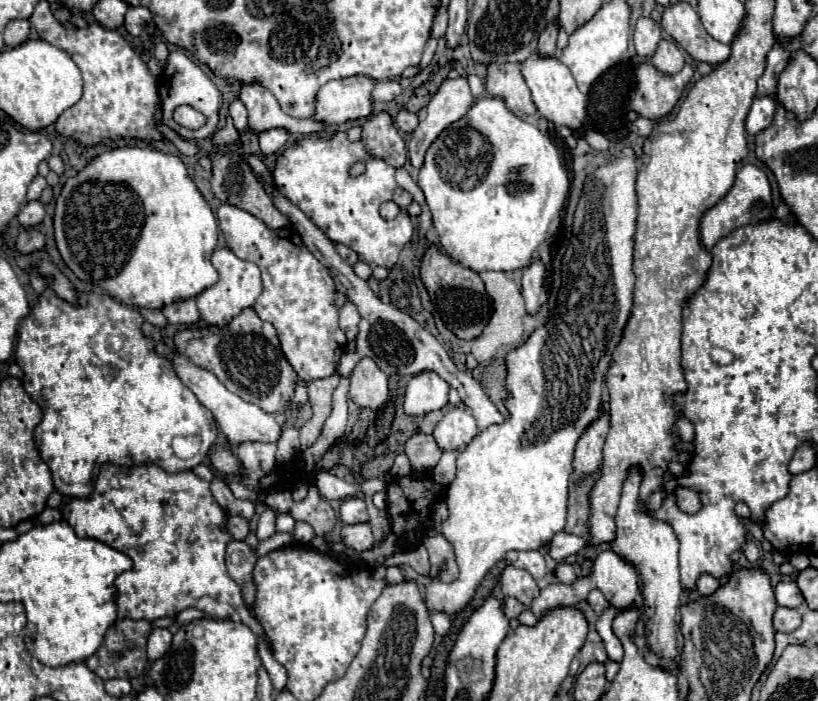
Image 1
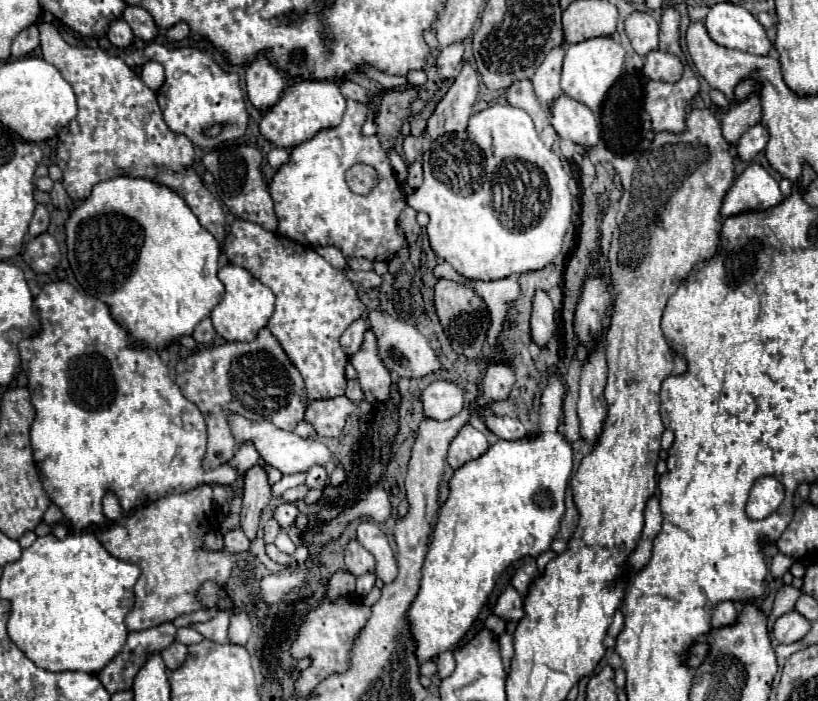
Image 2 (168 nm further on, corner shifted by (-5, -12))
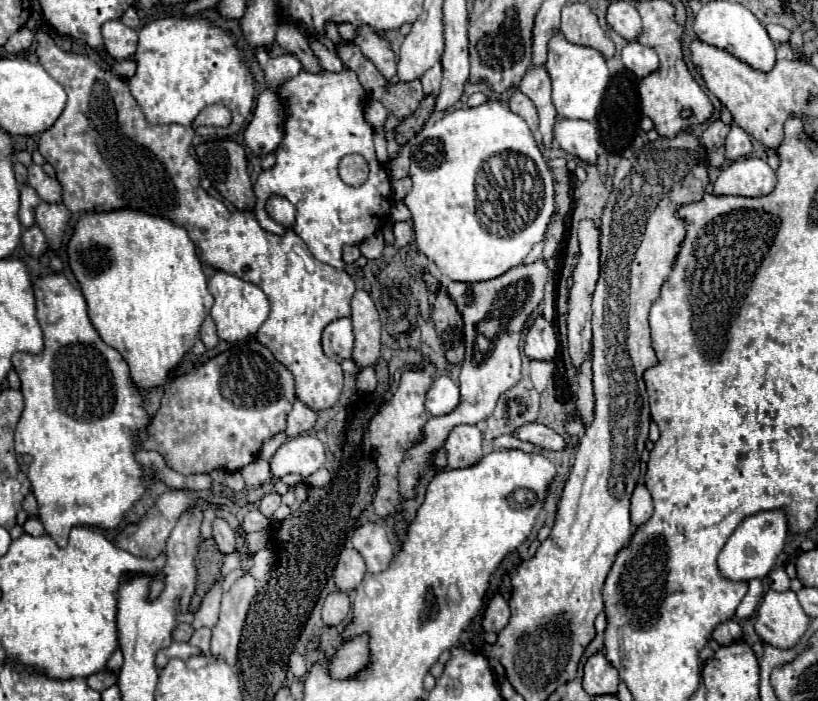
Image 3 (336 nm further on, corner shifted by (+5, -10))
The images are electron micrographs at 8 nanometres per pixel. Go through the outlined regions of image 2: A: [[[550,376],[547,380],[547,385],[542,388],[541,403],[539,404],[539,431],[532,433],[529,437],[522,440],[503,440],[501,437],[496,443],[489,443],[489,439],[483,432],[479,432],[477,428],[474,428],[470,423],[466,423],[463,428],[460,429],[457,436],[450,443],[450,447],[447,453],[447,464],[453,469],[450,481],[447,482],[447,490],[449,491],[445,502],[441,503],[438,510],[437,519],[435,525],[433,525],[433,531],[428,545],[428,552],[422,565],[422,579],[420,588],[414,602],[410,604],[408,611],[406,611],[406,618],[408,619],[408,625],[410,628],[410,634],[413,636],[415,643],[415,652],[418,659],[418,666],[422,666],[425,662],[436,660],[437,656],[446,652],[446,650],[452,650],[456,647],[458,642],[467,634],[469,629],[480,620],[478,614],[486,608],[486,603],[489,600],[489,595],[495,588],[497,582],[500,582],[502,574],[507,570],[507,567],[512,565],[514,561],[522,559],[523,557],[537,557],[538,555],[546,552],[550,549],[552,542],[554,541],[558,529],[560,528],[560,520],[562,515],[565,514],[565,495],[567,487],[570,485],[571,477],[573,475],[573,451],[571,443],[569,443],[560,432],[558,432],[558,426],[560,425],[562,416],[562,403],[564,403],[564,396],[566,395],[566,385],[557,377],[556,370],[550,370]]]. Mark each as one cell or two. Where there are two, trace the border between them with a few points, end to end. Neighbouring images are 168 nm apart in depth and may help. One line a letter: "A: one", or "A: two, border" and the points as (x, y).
A: two, border (491, 445), (478, 457), (454, 469)

